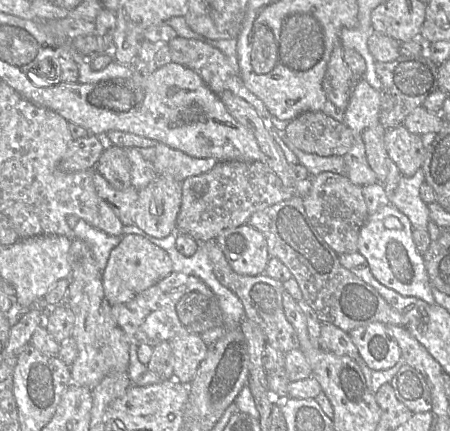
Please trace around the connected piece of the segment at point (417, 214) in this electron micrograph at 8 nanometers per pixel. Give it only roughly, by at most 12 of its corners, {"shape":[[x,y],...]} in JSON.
{"shape":[[420,168],[402,176],[391,204],[413,229],[427,230],[429,210],[420,197]]}

